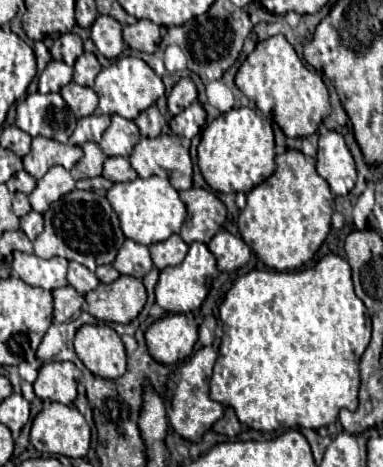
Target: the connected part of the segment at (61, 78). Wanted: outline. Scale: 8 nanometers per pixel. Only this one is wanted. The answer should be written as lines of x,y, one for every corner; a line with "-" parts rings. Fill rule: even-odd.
52,60
46,70
40,74
40,82
38,82
38,92
40,94
50,94
50,92
58,92
62,86
66,86
72,80
72,68
66,66
64,62
56,62

